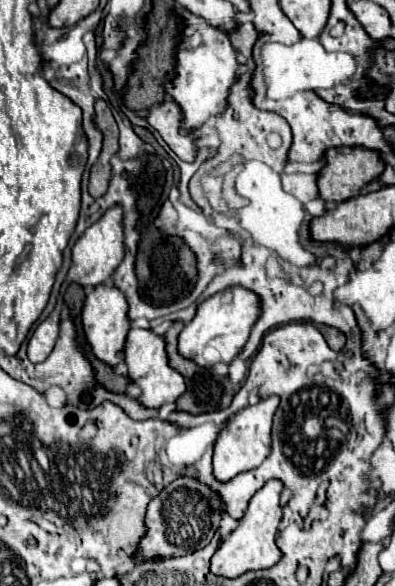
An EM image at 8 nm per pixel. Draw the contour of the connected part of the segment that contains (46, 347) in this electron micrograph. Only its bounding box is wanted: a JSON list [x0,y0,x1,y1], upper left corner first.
[27,303,60,362]

